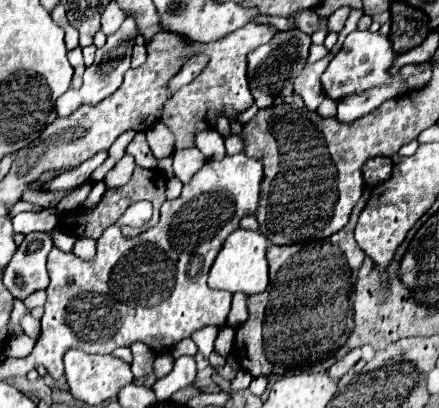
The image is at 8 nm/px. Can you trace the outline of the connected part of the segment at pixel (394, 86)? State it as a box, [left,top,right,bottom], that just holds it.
[336,74,406,124]

